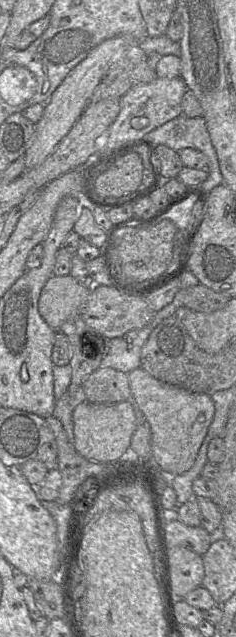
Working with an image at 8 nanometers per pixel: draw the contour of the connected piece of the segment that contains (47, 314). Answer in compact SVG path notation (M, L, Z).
M70 274L52 275L41 291L39 314L53 330L59 331L66 321L79 319L90 292Z

